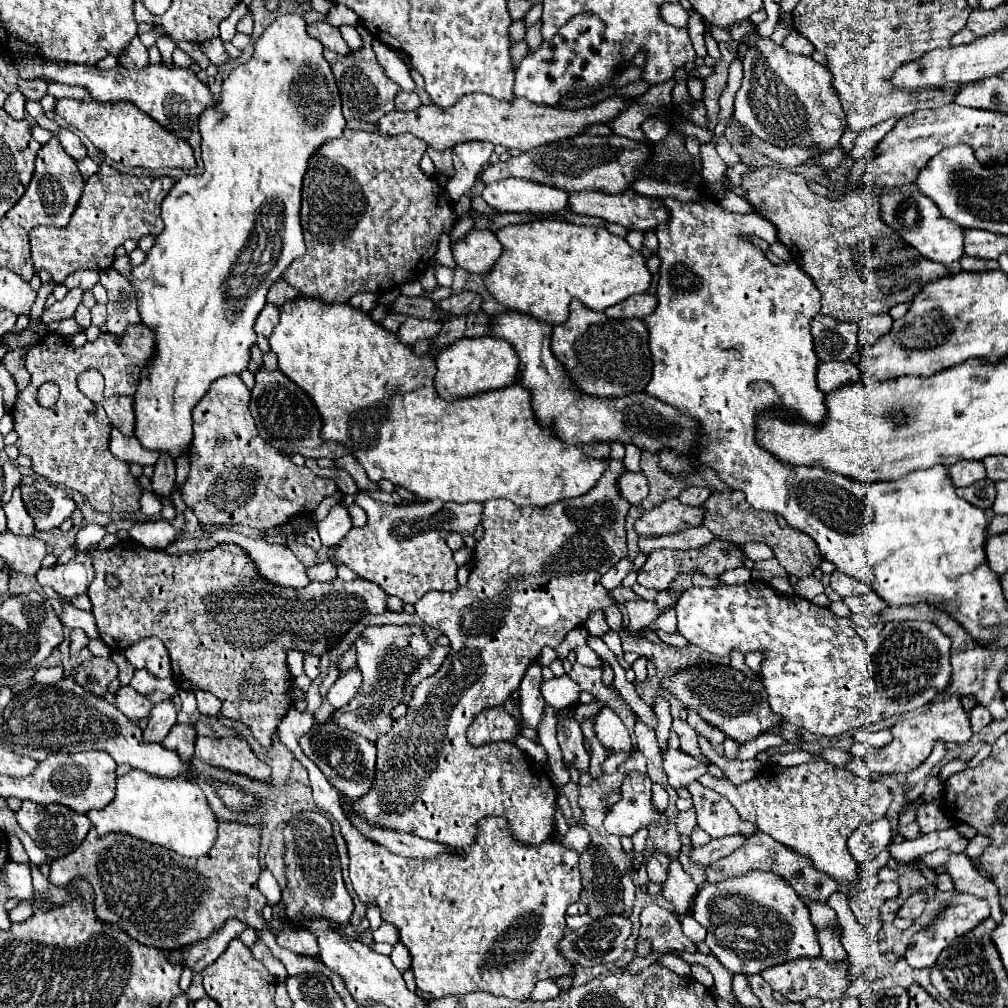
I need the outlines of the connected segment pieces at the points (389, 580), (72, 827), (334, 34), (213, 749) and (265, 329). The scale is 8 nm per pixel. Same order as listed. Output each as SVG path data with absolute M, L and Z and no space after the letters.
M357 492L355 504L367 512L367 524L361 528L351 528L343 542L329 548L329 560L335 566L349 566L361 578L383 588L389 596L397 596L403 604L415 604L423 594L431 590L453 592L459 588L455 578L457 564L453 560L453 552L445 544L445 538L451 532L459 532L463 536L473 534L481 524L481 502L457 504L429 500L409 506L391 506L373 500L365 492Z
M23 802L21 808L15 812L19 826L47 852L49 858L61 858L67 856L71 850L75 850L87 836L91 822L85 814L73 814L73 810L67 810L65 806L51 804L51 806L39 806L33 802Z
M317 22L317 24L309 26L307 32L309 32L309 36L317 38L325 48L329 48L329 50L333 50L333 52L337 52L337 54L347 56L347 54L351 52L349 46L345 44L345 40L341 38L339 28L331 26L331 24L327 24L327 22Z
M197 738L195 756L215 768L237 772L259 782L271 782L271 768L257 760L243 738Z
M267 304L267 306L261 310L261 314L259 314L257 322L255 322L255 332L261 334L261 336L265 336L265 338L269 338L277 322L279 322L279 310L277 310L275 306Z

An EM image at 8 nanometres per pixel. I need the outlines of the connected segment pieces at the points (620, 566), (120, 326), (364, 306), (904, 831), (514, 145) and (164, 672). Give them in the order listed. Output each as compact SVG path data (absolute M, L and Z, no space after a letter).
M629 558L619 560L611 570L607 570L607 572L603 574L601 584L603 584L607 590L613 590L613 588L621 586L621 580L631 572L631 568L633 568L633 562L631 562Z
M107 268L101 272L101 284L109 292L105 332L121 336L125 332L125 326L139 322L135 292L127 278L123 278L115 268Z
M364 292L354 295L348 303L357 309L362 309L363 311L367 312L372 309L375 309L377 304L378 294L371 293L371 292Z
M915 820L915 822L911 822L911 824L907 824L907 826L901 826L901 824L897 824L895 832L897 832L897 834L901 834L903 838L907 838L907 840L913 840L913 838L919 838L919 836L921 836L919 822L917 822L917 820Z
M467 94L457 104L449 106L449 108L429 104L429 106L419 106L417 110L411 110L411 112L393 110L391 114L385 114L377 122L377 130L383 136L397 136L397 134L409 132L415 138L427 142L427 146L431 146L435 150L447 150L447 148L453 148L455 144L469 142L469 140L487 140L491 144L501 144L509 150L527 152L527 150L533 150L541 144L549 144L555 140L563 140L563 138L571 138L575 134L581 134L589 124L595 124L595 122L607 124L617 114L621 114L629 104L631 104L631 100L609 98L609 100L603 100L595 106L591 106L591 108L561 110L561 108L553 108L553 106L533 104L527 98L497 100L487 94Z
M155 636L143 638L141 642L137 642L131 648L127 648L125 656L127 656L127 660L135 668L145 668L155 678L167 678L167 676L171 676L169 652L163 646L163 642L159 638L155 638Z

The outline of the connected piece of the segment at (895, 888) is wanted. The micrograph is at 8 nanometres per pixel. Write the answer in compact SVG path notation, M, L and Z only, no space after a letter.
M881 882L875 892L879 898L897 898L901 894L901 888L897 882Z

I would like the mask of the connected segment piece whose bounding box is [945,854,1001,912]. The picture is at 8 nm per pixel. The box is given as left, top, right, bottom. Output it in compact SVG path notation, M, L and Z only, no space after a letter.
M951 854L949 860L945 862L947 874L951 876L955 884L955 892L971 892L975 896L981 896L989 902L991 912L1001 910L999 908L999 898L997 898L997 888L989 878L983 878L969 856L965 854Z

